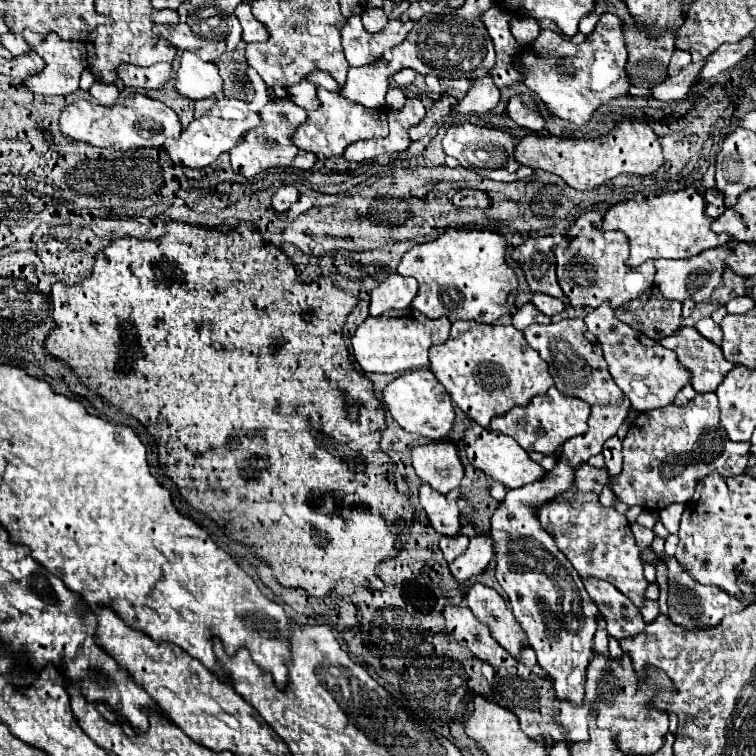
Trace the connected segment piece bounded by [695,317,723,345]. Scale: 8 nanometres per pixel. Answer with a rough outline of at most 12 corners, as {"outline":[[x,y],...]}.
{"outline":[[711,317],[695,325],[705,339],[721,345],[723,333]]}

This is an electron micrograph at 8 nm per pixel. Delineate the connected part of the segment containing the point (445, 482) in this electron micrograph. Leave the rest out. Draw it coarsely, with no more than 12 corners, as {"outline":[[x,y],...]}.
{"outline":[[453,441],[411,449],[413,469],[441,495],[457,489],[463,465]]}

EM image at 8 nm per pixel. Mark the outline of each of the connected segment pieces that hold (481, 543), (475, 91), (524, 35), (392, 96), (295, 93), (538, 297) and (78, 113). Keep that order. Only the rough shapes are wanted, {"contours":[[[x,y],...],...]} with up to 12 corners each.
{"contours":[[[475,535],[469,549],[449,565],[453,579],[483,573],[495,551],[489,535]],[[491,77],[473,79],[457,113],[483,115],[499,103]],[[514,15],[511,33],[521,45],[537,39],[541,28],[532,17]],[[389,89],[385,105],[401,109],[407,101],[401,89]],[[309,79],[287,89],[293,103],[313,111],[319,107],[317,85]],[[535,293],[531,303],[545,315],[563,311],[563,301]],[[145,95],[77,101],[61,133],[111,151],[179,139],[173,109]]]}

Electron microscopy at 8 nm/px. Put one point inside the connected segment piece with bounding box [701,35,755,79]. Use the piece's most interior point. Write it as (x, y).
(730, 54)

